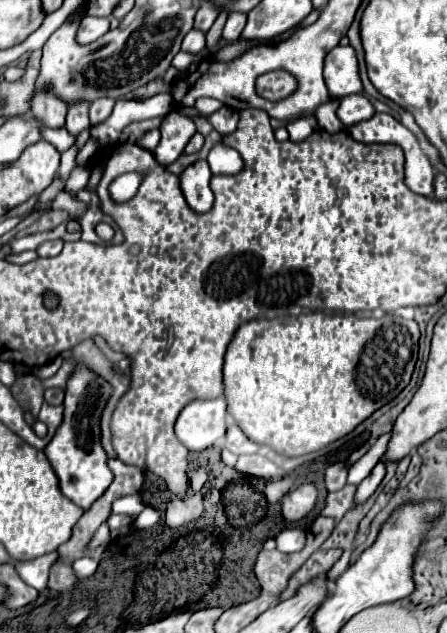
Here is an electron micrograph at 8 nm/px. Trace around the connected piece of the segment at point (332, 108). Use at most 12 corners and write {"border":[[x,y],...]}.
{"border":[[330,99],[316,109],[318,127],[342,131],[336,117],[340,99]]}

